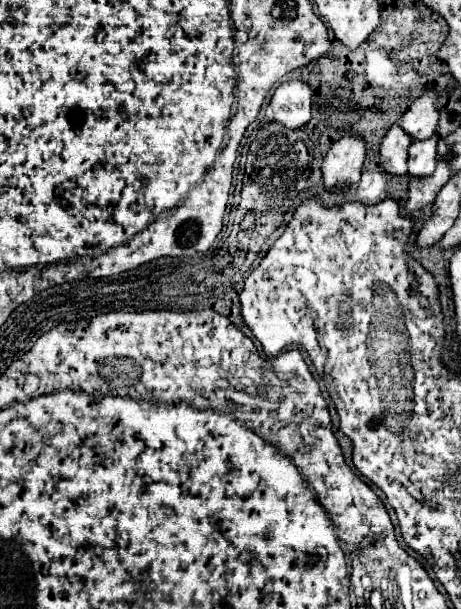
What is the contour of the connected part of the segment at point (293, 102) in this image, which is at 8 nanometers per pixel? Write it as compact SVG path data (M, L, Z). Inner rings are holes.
M290 81L280 85L272 99L272 121L286 129L302 129L310 121L312 89L302 81Z

